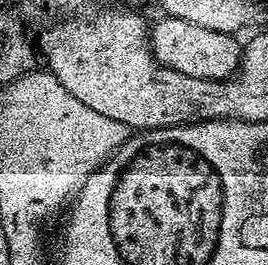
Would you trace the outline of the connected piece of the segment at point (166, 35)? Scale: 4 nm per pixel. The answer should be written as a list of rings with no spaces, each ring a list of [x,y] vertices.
[[[164,16],[160,18],[157,24],[153,23],[150,28],[150,43],[152,46],[152,54],[155,56],[159,64],[166,65],[170,70],[174,70],[178,74],[190,74],[190,78],[206,78],[207,80],[227,80],[236,75],[240,66],[240,57],[242,55],[241,41],[236,41],[237,37],[230,32],[219,32],[218,30],[206,30],[206,26],[194,26],[194,22],[182,22],[182,18],[174,18],[173,16]]]

